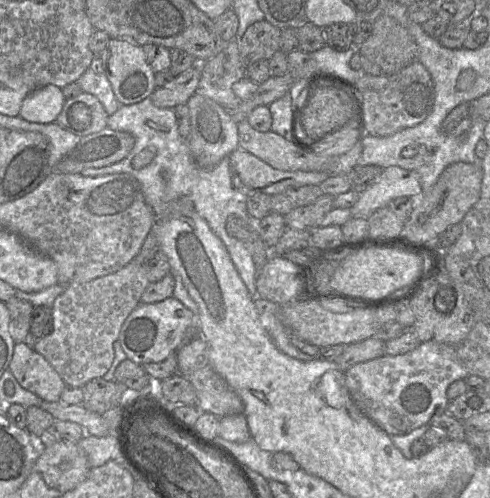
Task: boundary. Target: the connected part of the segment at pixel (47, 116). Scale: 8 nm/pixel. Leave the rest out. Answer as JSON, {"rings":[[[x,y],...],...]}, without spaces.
{"rings":[[[52,84],[45,85],[30,92],[24,98],[19,116],[28,122],[54,123],[65,100],[61,88]]]}

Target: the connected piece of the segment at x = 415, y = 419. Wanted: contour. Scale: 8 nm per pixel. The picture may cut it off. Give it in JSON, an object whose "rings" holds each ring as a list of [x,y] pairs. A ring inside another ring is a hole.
{"rings":[[[421,342],[416,349],[405,354],[383,355],[351,366],[344,374],[353,403],[390,436],[405,435],[420,426],[427,425],[434,415],[446,412],[449,403],[446,395],[448,386],[456,380],[465,380],[469,376],[467,370],[456,360],[456,348],[456,345],[451,344]]]}

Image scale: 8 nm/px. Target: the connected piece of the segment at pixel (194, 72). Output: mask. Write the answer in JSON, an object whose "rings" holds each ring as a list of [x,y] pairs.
{"rings":[[[196,64],[176,76],[170,83],[156,88],[150,95],[151,100],[159,108],[174,108],[177,105],[186,104],[195,94],[200,79],[201,64]]]}

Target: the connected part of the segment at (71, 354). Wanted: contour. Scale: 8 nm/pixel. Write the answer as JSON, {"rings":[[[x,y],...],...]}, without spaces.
{"rings":[[[135,258],[113,274],[93,279],[85,283],[66,285],[51,307],[53,330],[37,340],[33,349],[41,354],[55,369],[62,380],[70,386],[82,388],[86,383],[103,377],[114,360],[113,344],[118,339],[120,329],[129,314],[140,304],[140,299],[149,285],[148,265],[136,262]]]}

